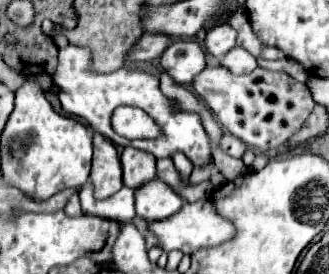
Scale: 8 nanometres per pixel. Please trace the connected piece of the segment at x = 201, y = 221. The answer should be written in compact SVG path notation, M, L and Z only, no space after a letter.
M203 197L203 199L195 201L195 203L185 203L179 213L171 215L171 219L163 219L159 223L149 223L149 229L157 235L159 245L165 251L179 249L185 255L193 255L195 249L217 247L219 243L225 243L225 241L229 241L229 239L235 237L233 223L229 219L223 219L223 217L217 215L211 197Z

